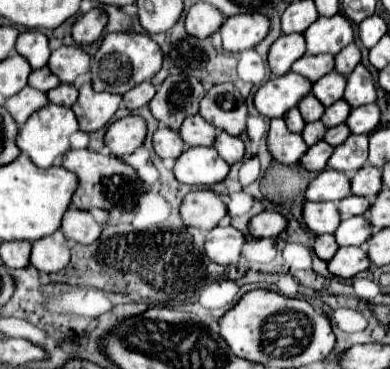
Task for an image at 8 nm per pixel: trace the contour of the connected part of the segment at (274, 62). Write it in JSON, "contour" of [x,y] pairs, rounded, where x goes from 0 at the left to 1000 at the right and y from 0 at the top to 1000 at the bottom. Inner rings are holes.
{"contour":[[[723,92],[687,136],[687,173],[703,206],[744,195],[749,168],[759,168],[785,141],[774,92]]]}

